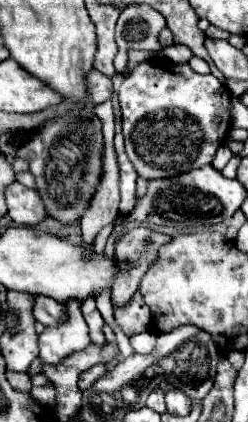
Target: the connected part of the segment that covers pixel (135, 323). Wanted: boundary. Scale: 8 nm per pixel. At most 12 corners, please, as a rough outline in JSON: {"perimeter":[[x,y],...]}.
{"perimeter":[[134,294],[114,316],[126,336],[152,326],[150,308]]}

